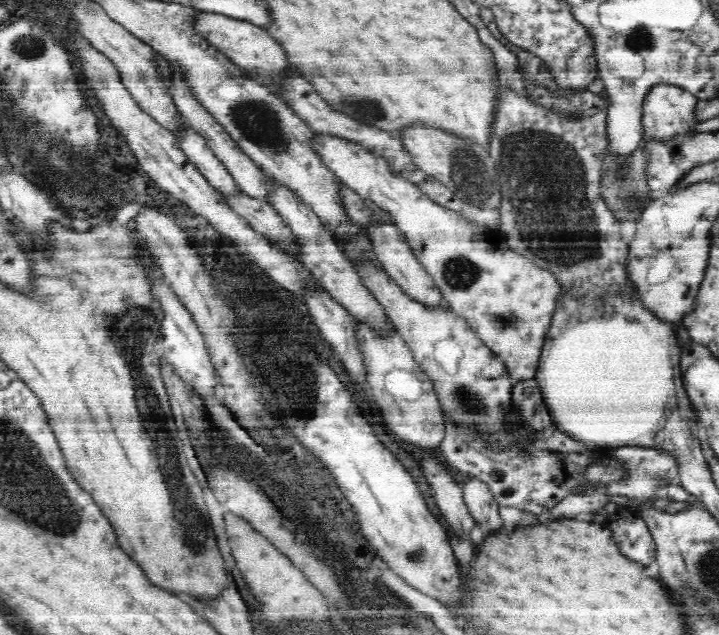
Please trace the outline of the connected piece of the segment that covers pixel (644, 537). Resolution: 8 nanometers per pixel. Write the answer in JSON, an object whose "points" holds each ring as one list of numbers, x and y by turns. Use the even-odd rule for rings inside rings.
{"points":[[631,509,625,512,612,514,609,520,599,521,596,519,598,512,594,515,594,521,605,526,612,526,614,540,622,544,622,552,630,556,632,560,642,560,642,564,652,564,656,560,657,544,651,535,647,524,641,516]]}

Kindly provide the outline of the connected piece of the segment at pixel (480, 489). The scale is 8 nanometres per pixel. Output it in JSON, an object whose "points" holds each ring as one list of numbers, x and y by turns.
{"points":[[474,479,463,487,463,499,478,526,484,526,488,534,498,534,504,530,504,522,498,513,499,504,494,500,486,483]]}

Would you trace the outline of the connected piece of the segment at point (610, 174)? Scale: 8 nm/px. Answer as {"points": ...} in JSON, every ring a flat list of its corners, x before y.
{"points":[[640,142,632,152,613,152,612,145,608,145,602,152,598,152,599,188,603,203,610,207,611,215,619,224,623,222,638,222,644,208,656,197,658,192,650,188,650,166,653,162,653,152,649,151,646,142]]}

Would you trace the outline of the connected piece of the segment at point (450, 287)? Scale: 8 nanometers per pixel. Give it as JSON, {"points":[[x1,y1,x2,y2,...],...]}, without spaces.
{"points":[[319,135,316,149,325,163,341,177,342,183,348,189,356,192,370,204,381,208,382,214,389,218,419,264,428,271,436,286,442,291,450,310,484,343,486,350,498,359,509,378,516,378,519,381,535,378,546,337,554,322,557,304,566,299,578,299,580,303,588,302,588,296,578,291,580,287,576,287,576,284,562,284,557,273,540,268,540,265,532,263,522,254,500,243,497,234,489,226,468,220,468,217,438,204,417,185,390,172,386,162,362,150,362,147,354,146,346,140]]}

